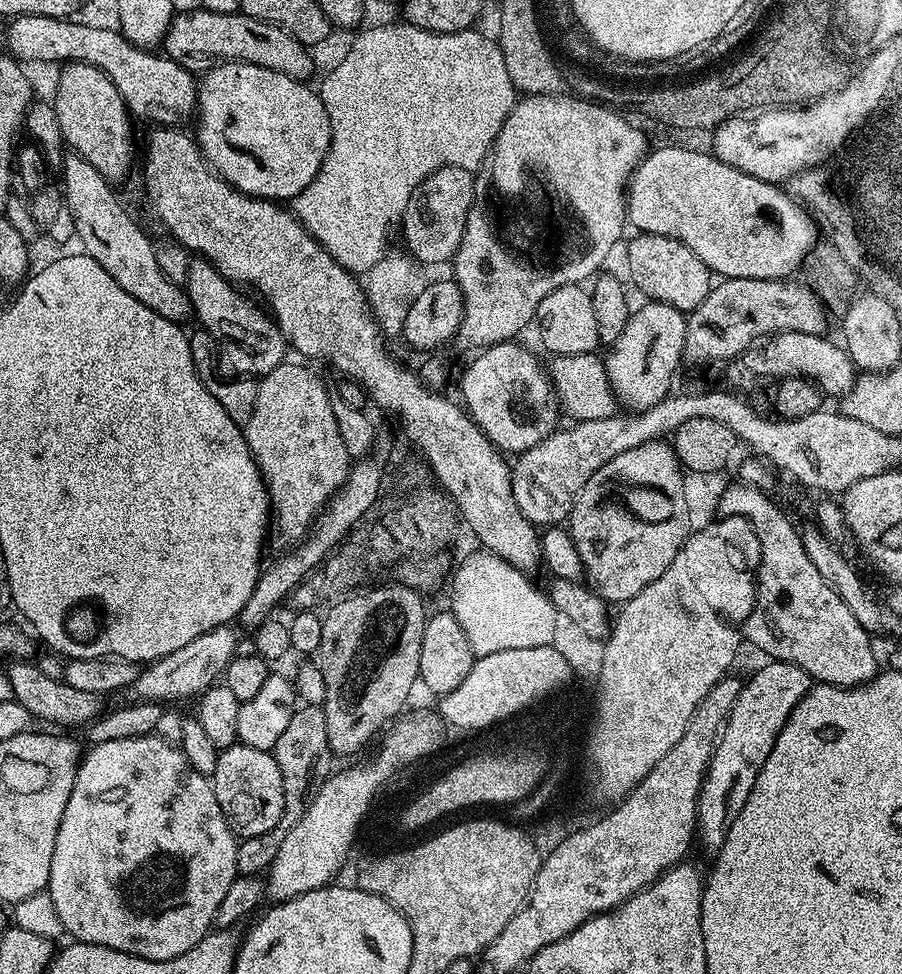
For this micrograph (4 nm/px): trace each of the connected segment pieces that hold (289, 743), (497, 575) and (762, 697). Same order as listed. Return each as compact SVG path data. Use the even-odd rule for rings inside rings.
M304 704L297 707L290 718L290 726L278 738L274 749L278 762L278 770L282 770L282 790L284 791L284 813L280 821L266 834L243 837L236 845L236 871L241 876L257 876L267 873L272 867L274 858L278 858L278 850L282 850L282 841L286 834L294 830L294 826L302 818L308 808L310 794L315 794L333 771L334 753L330 746L330 738L326 738L326 718L323 707L315 704Z
M487 550L472 552L460 564L456 577L452 580L452 604L450 611L456 615L462 630L466 630L466 638L470 638L470 646L477 657L489 656L498 650L522 650L530 646L546 646L555 641L556 607L548 599L547 591L535 588L529 577L510 566L501 556Z
M768 662L765 668L760 668L756 676L752 676L741 687L737 700L733 704L731 716L725 722L722 738L716 743L715 755L709 762L707 779L701 784L699 798L698 840L701 840L712 854L719 853L726 842L726 834L730 830L732 820L738 818L740 806L746 802L750 789L756 781L756 773L762 770L764 758L770 754L772 741L778 738L780 726L785 724L788 716L794 710L798 700L806 691L806 673L795 664L783 662Z

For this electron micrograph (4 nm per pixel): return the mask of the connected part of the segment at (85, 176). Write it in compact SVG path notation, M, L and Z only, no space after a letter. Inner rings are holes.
M75 154L65 155L62 174L63 203L66 205L67 215L72 215L71 223L75 231L82 236L87 255L92 256L94 262L98 262L98 266L102 266L102 270L106 270L106 274L110 274L110 278L114 278L114 282L118 282L118 286L126 290L126 294L134 294L134 298L138 298L142 306L150 306L154 314L162 314L162 318L177 322L184 322L187 316L191 317L192 303L188 301L187 291L181 285L170 282L166 274L162 274L162 266L158 266L156 257L157 245L152 244L151 238L136 225L135 218L124 209L123 202L116 197L116 192L112 189L115 187L109 180L102 178L102 174L98 174L98 170L94 170L94 166L86 162L86 158Z

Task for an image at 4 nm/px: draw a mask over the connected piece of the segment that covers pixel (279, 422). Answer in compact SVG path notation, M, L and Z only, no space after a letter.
M285 362L279 364L276 368L270 369L263 373L264 381L259 381L256 389L256 405L252 411L252 417L248 419L246 425L246 435L248 445L252 451L252 456L256 459L257 466L260 467L260 475L264 477L264 484L268 487L268 498L270 501L270 528L276 532L276 540L284 546L295 546L307 536L312 524L315 523L317 516L320 515L328 499L333 496L339 488L344 485L348 477L348 469L350 467L350 457L346 454L346 446L342 443L342 434L338 431L338 418L334 418L334 410L332 409L333 397L328 396L328 388L311 372L308 368L303 368L300 364L291 364Z

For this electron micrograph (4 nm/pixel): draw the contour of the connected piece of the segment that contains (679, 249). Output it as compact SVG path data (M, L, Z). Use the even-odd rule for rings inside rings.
M647 234L633 235L633 240L628 244L628 276L632 284L649 301L657 300L663 304L674 306L679 312L693 312L697 306L706 298L706 294L712 289L714 283L713 273L700 261L698 254L690 250L682 242L678 242L669 236L650 236Z

